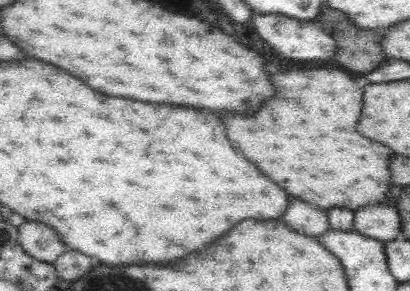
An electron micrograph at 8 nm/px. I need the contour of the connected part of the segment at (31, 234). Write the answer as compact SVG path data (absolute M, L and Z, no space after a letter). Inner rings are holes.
M26 221L17 228L19 229L18 243L24 253L36 261L52 264L66 251L64 243L58 239L54 229L50 229L48 225Z

